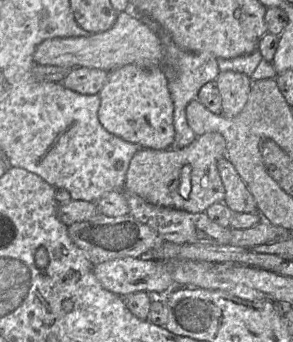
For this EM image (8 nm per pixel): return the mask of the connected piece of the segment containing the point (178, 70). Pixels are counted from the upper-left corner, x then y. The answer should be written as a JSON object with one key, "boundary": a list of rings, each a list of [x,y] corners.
{"boundary":[[[142,16],[141,20],[159,38],[164,52],[162,69],[168,80],[168,88],[173,100],[173,125],[175,129],[174,141],[169,149],[180,150],[190,145],[196,135],[187,123],[186,107],[190,101],[197,99],[200,88],[209,81],[216,80],[220,73],[217,58],[210,53],[191,53],[180,49],[172,40],[168,32],[155,20]]]}

